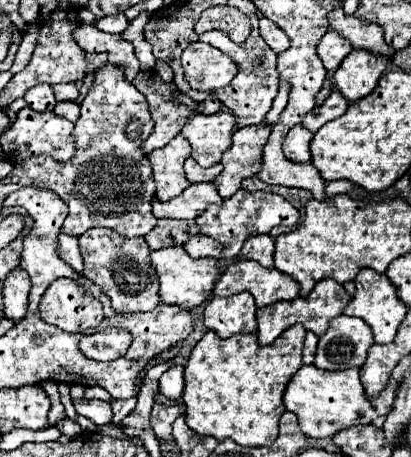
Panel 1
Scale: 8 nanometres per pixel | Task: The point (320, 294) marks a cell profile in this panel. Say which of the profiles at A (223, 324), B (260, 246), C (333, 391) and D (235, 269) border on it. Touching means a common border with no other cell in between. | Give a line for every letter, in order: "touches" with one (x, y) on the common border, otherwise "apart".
A: touches (256, 319)
B: apart
C: apart
D: touches (277, 301)

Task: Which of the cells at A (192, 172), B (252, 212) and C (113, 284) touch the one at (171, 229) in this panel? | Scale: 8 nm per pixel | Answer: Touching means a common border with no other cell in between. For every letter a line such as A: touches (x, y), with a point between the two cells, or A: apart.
A: apart
B: touches (197, 226)
C: touches (147, 243)

